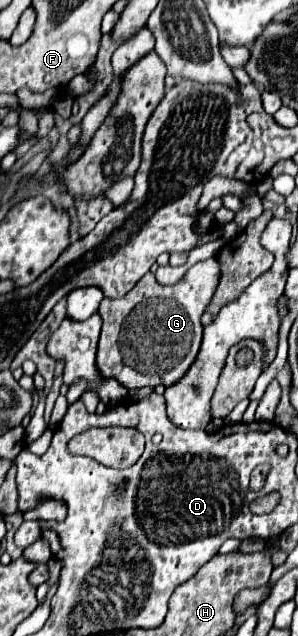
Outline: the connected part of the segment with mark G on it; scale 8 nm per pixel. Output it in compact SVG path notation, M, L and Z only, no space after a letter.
M215 257L195 263L177 283L161 285L149 271L141 281L121 299L103 299L99 315L103 319L97 371L101 377L113 377L125 389L155 387L159 383L171 385L195 361L201 345L201 315L209 305L215 285L219 283L219 265Z

